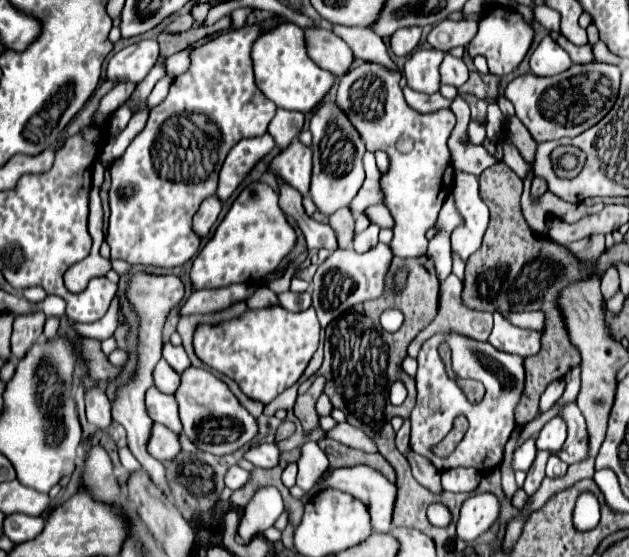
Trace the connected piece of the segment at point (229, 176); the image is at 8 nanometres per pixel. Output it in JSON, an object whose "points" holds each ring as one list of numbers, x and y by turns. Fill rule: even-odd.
{"points":[[270,134,254,136,240,140,224,160,224,166,220,170,220,180,216,188,218,200,228,200,230,194,236,190,236,186,244,180,244,176,254,168,254,164,266,156,274,148,274,138]]}

